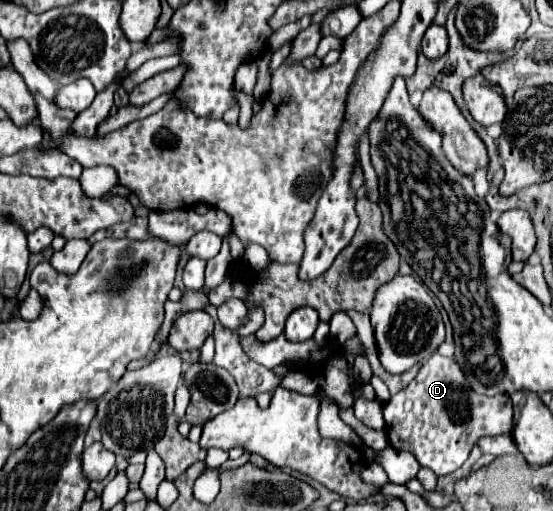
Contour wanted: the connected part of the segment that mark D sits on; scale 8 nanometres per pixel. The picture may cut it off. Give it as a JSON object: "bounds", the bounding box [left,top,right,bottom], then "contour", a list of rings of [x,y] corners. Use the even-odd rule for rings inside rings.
{"bounds":[382,353,514,475],"contour":[[[434,353],[420,367],[418,375],[414,377],[414,381],[406,389],[392,395],[382,405],[382,413],[384,413],[384,419],[386,419],[386,433],[388,433],[390,445],[396,447],[398,451],[414,453],[418,463],[422,467],[430,467],[436,475],[448,475],[448,473],[456,471],[458,467],[462,467],[462,463],[470,455],[470,449],[474,447],[474,443],[478,443],[478,439],[482,435],[510,433],[512,431],[512,417],[514,417],[512,401],[508,399],[508,395],[486,397],[486,395],[474,393],[468,387],[466,379],[464,379],[464,373],[456,365],[456,361],[450,359],[450,357],[442,357],[438,353]]]}

